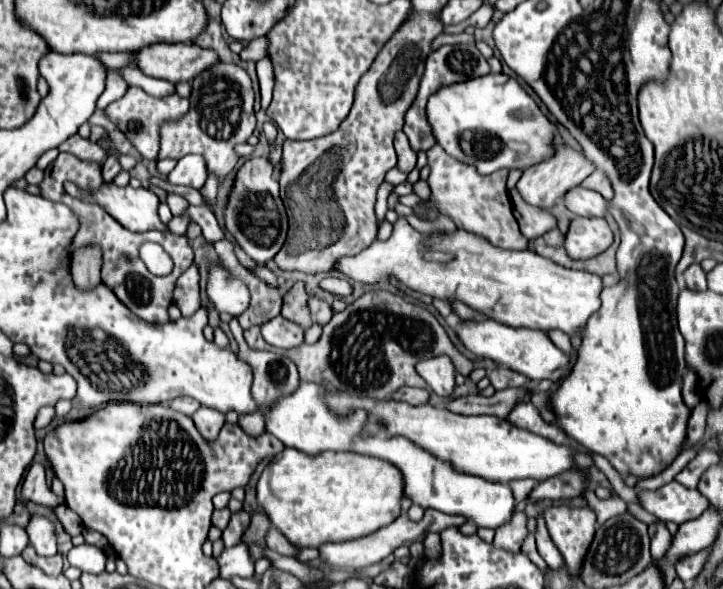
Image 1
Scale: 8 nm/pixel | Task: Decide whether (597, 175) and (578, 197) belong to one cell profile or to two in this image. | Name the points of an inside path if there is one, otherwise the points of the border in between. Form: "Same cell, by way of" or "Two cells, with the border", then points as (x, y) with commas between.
Two cells, with the border (582, 185), (586, 188), (589, 188), (590, 190), (600, 193), (607, 201)

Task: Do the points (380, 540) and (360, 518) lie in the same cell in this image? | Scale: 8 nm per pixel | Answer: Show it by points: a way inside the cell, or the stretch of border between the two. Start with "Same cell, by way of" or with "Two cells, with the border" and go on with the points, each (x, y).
Two cells, with the border (319, 548), (325, 543), (347, 542), (363, 538), (394, 522), (402, 513)

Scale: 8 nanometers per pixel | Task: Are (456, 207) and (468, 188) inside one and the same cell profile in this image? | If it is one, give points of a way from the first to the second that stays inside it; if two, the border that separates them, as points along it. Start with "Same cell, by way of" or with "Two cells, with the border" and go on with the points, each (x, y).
Same cell, by way of (459, 198)

